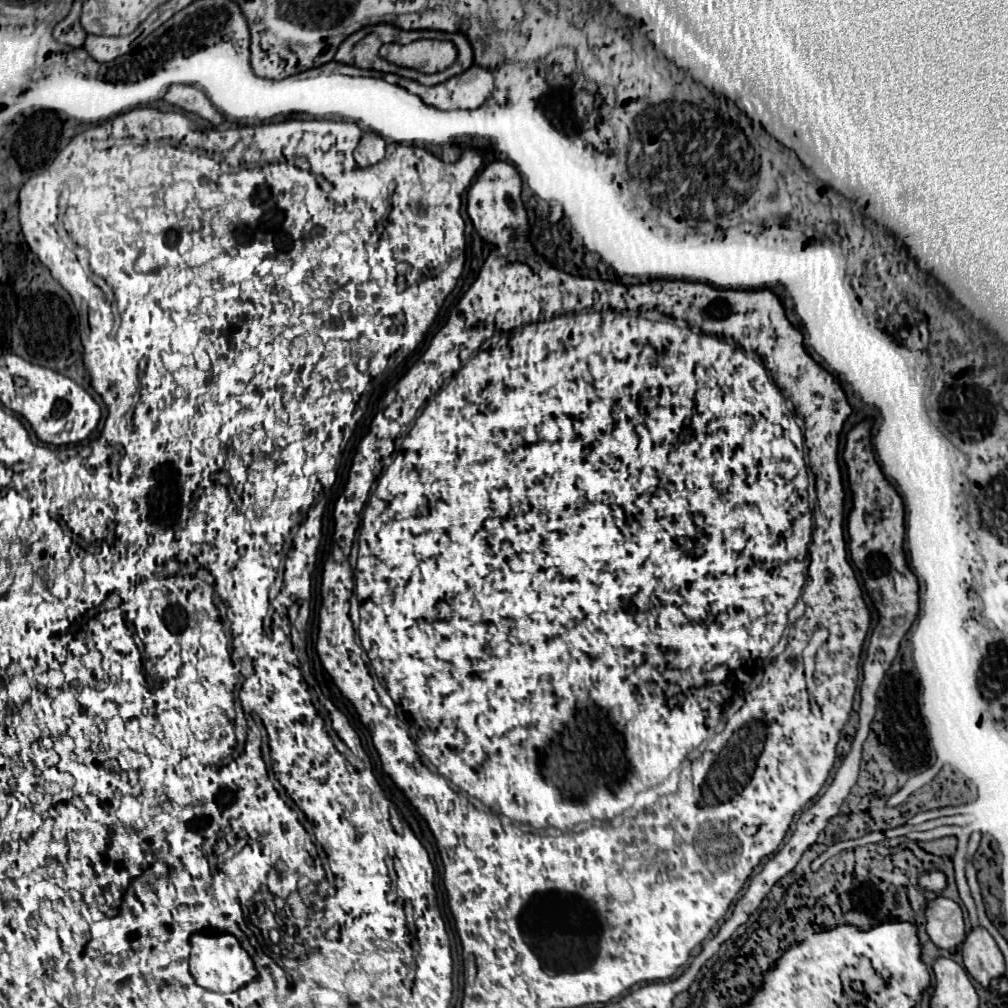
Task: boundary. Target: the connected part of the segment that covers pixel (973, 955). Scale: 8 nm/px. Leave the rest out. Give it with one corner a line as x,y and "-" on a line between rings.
981,926
967,934
963,942
963,962
967,972
985,988
991,986
991,980
999,980
1005,974
1003,954
991,934

